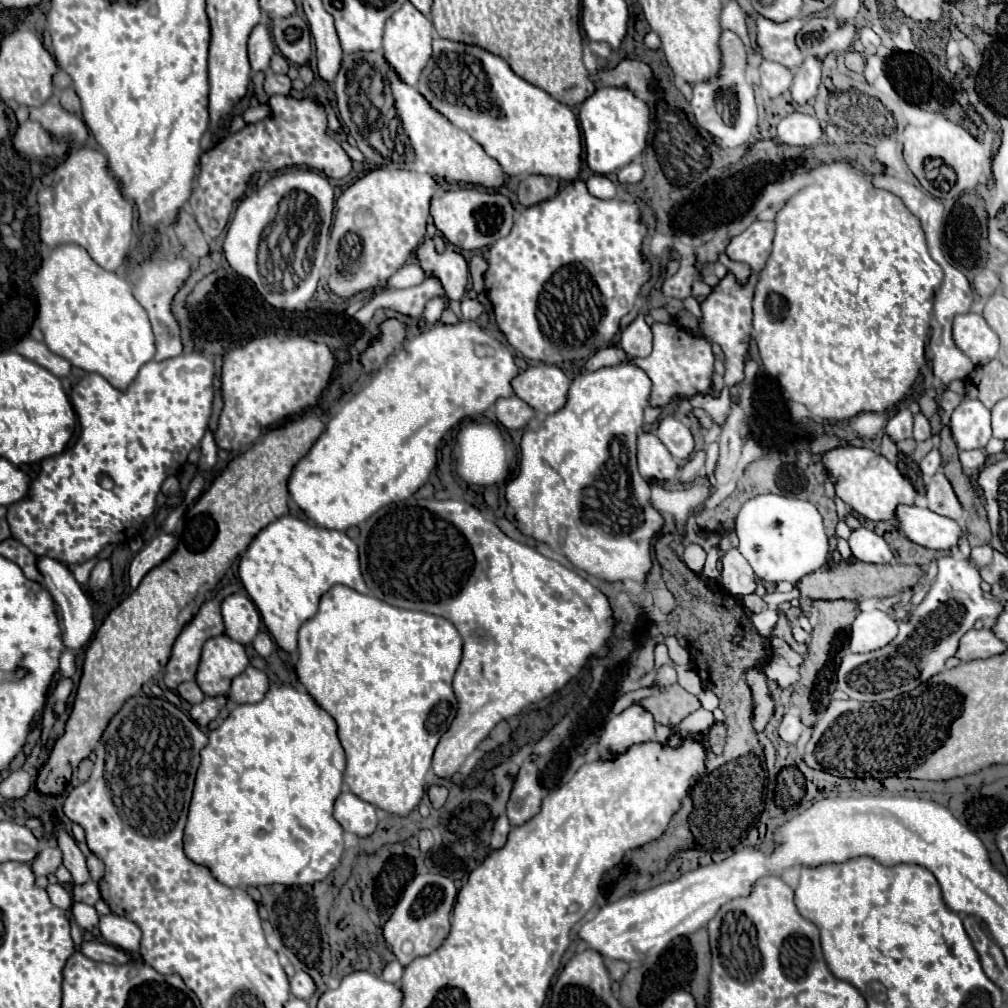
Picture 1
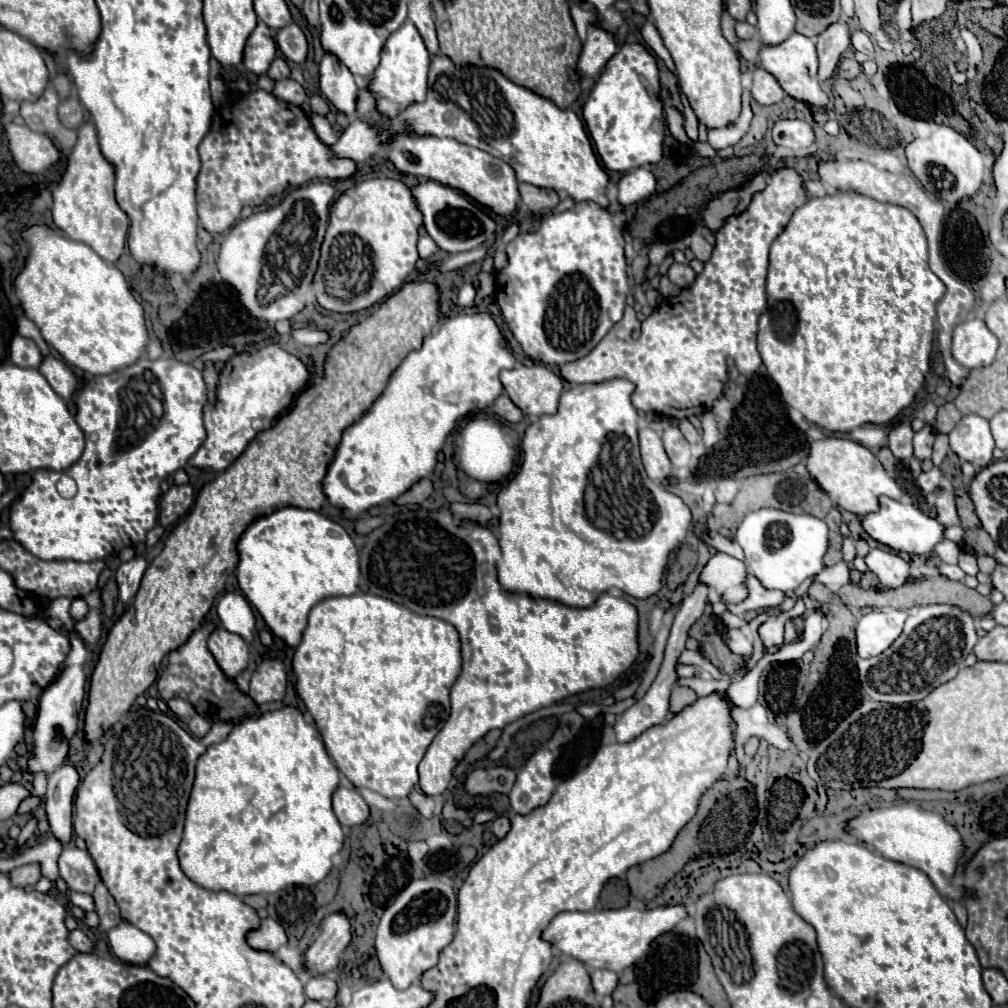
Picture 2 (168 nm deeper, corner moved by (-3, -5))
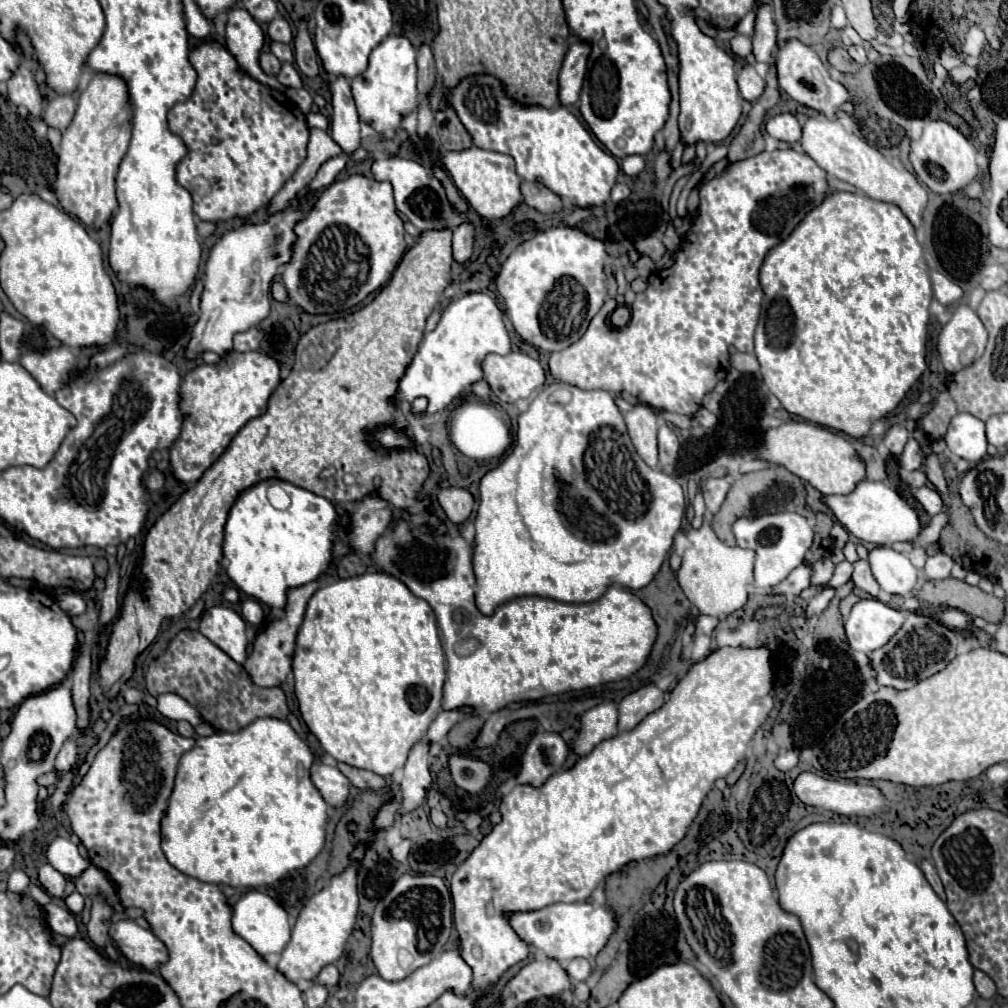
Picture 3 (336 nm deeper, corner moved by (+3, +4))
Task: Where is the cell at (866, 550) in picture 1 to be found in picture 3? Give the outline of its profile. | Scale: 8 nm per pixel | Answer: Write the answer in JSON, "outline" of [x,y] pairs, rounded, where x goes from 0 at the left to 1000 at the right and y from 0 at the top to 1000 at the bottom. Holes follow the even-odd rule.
{"outline":[[[868,543],[862,549],[862,559],[866,572],[876,586],[884,590],[900,590],[908,586],[912,572],[900,551],[884,543]]]}

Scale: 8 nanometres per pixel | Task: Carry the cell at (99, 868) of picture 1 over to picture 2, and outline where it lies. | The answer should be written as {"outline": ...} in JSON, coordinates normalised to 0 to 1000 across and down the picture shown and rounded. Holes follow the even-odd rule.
{"outline":[[[102,873],[96,875],[94,879],[94,885],[92,885],[92,891],[94,891],[94,899],[96,899],[96,907],[98,907],[98,913],[100,913],[100,923],[110,923],[112,919],[116,919],[120,915],[120,909],[118,909],[118,901],[114,897],[114,893],[110,891],[106,879],[102,877]]]}

